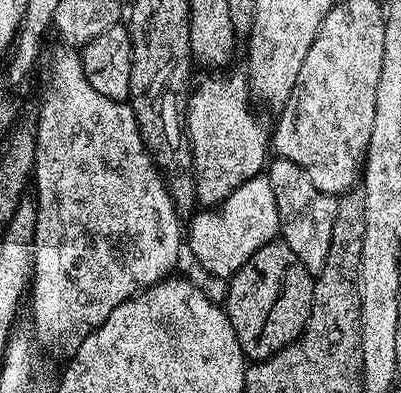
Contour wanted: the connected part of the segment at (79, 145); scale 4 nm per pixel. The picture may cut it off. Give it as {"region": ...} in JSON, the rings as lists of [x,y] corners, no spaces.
{"region":[[[58,42],[50,52],[50,85],[47,86],[46,97],[42,100],[42,113],[38,116],[38,128],[36,127],[34,137],[32,188],[38,191],[38,196],[36,195],[38,217],[32,245],[32,291],[28,296],[28,308],[30,304],[30,312],[34,315],[33,335],[39,345],[47,344],[50,348],[73,350],[90,331],[99,328],[105,322],[108,314],[112,314],[112,310],[116,310],[120,302],[131,300],[133,296],[137,296],[146,288],[151,288],[159,280],[167,279],[177,269],[174,267],[178,264],[178,255],[184,252],[184,224],[183,221],[182,224],[178,221],[181,220],[180,214],[174,209],[165,179],[142,141],[138,123],[129,103],[100,94],[98,85],[84,74],[81,55],[62,42]]]}

